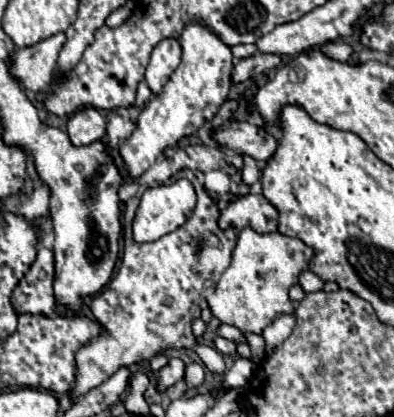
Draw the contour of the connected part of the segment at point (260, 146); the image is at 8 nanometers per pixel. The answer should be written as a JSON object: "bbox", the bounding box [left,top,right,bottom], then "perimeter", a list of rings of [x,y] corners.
{"bbox":[212,121,278,163],"perimeter":[[[230,121],[226,127],[214,129],[212,139],[218,141],[218,145],[222,147],[228,147],[242,155],[250,155],[260,163],[268,161],[278,145],[272,135],[256,125],[250,125],[248,121]]]}

